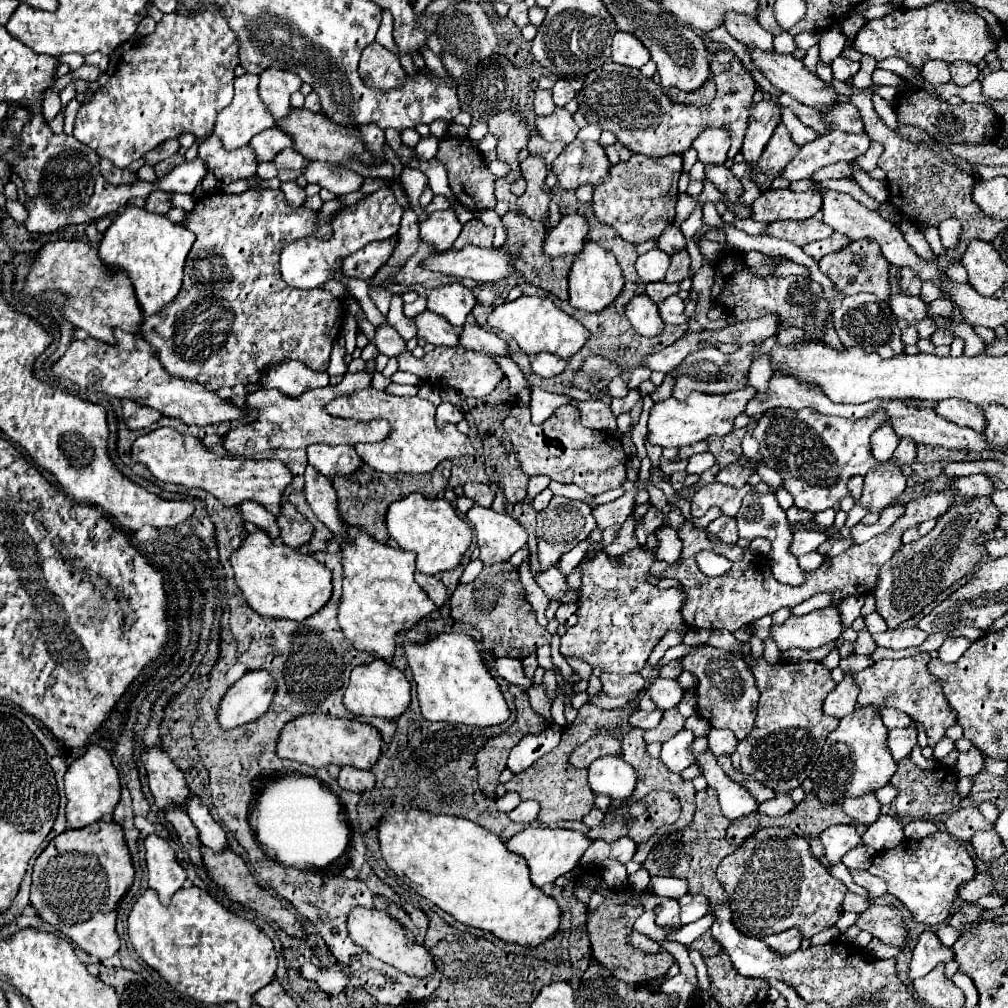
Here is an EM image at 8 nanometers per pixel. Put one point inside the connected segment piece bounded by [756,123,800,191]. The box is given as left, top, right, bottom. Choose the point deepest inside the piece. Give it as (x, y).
(781, 149)

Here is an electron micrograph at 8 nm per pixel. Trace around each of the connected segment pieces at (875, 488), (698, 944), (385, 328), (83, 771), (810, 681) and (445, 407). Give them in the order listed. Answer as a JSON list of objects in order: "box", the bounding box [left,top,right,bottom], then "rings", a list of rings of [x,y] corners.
[{"box":[860,461,906,511],"rings":[[[880,461],[880,465],[864,477],[864,489],[860,501],[870,511],[882,511],[904,489],[906,489],[906,477],[902,467],[896,465],[894,461]]]},{"box":[686,931,720,957],"rings":[[[706,931],[702,937],[698,937],[694,943],[686,945],[686,949],[696,949],[702,953],[702,957],[712,957],[712,955],[718,955],[720,953],[720,945],[712,939],[710,931]]]},{"box":[374,323,406,357],"rings":[[[382,323],[382,325],[376,327],[376,331],[374,331],[374,343],[376,343],[378,351],[386,353],[388,357],[396,357],[400,351],[406,349],[404,339],[388,323]]]},{"box":[64,745,120,829],"rings":[[[88,745],[86,753],[72,761],[64,775],[64,791],[66,791],[66,821],[70,829],[82,829],[92,825],[98,819],[112,819],[114,805],[120,799],[120,777],[116,767],[110,761],[110,755],[100,745]]]},{"box":[732,659,838,791],"rings":[[[760,659],[752,673],[760,691],[758,715],[752,733],[738,741],[732,753],[732,765],[736,771],[752,775],[774,791],[800,787],[816,763],[826,735],[838,725],[838,719],[826,717],[822,711],[822,703],[836,689],[836,683],[830,671],[818,661],[768,665]]]},{"box":[436,403,464,425],"rings":[[[440,403],[436,409],[436,423],[444,425],[444,423],[458,423],[462,421],[464,415],[452,405],[452,403]]]}]

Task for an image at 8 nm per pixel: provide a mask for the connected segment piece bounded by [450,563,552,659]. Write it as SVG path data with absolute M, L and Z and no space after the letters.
M500 563L500 565L486 565L482 573L468 585L458 585L456 591L450 597L450 615L456 621L468 623L476 627L482 633L482 647L486 651L492 651L494 657L528 657L534 653L538 647L546 645L552 641L552 635L538 625L536 615L532 611L532 605L526 601L526 593L518 581L518 567L512 567L510 563Z

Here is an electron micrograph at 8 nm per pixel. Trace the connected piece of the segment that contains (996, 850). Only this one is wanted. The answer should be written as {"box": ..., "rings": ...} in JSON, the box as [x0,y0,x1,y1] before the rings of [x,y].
{"box":[970,829,1006,861],"rings":[[[988,829],[988,831],[980,831],[976,833],[970,843],[974,845],[976,849],[976,855],[982,859],[982,861],[992,861],[996,857],[1000,857],[1006,849],[1004,849],[1004,843],[1000,841],[1000,835],[996,833],[996,829]]]}

